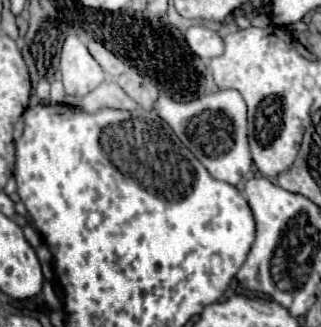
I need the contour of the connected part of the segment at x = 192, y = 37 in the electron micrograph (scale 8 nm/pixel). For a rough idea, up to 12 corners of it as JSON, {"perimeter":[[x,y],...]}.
{"perimeter":[[208,26],[188,28],[186,42],[202,60],[224,52]]}

